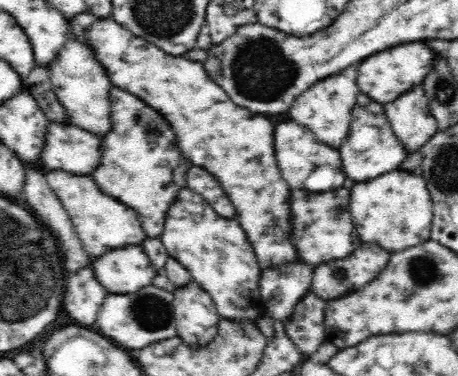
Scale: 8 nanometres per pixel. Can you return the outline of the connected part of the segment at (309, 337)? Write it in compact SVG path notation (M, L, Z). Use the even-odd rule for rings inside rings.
M309 291L291 310L291 318L283 320L287 337L306 358L316 357L317 348L326 340L324 327L327 300Z

